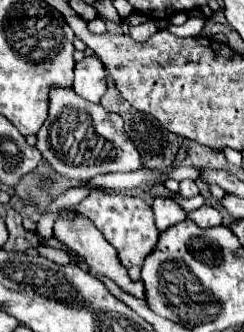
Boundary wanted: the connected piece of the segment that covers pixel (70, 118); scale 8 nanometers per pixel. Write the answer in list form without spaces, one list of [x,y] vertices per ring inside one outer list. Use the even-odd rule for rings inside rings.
[[[54,87],[50,91],[50,115],[38,131],[36,149],[56,173],[80,181],[88,181],[102,173],[124,173],[144,167],[144,159],[126,135],[124,119],[120,115],[110,113],[102,105],[90,103],[78,97],[72,89],[62,87]]]

